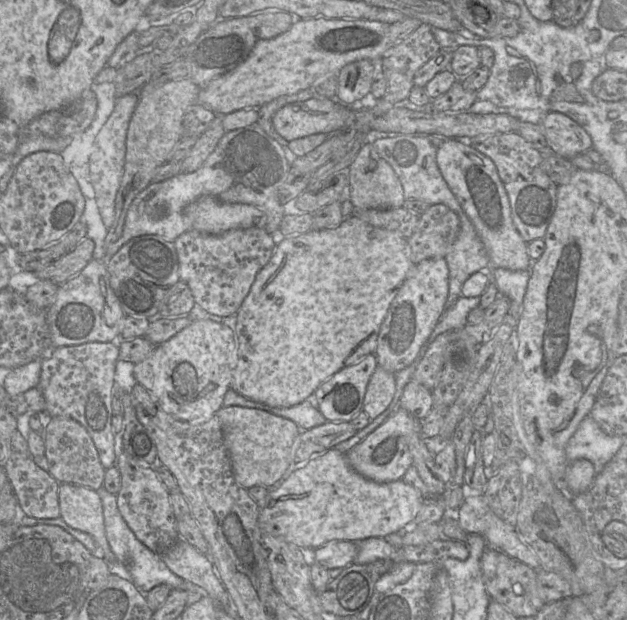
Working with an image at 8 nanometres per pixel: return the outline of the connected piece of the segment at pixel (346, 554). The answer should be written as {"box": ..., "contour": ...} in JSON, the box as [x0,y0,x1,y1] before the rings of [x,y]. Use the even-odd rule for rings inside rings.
{"box":[314,541,358,569],"contour":[[[331,541],[314,549],[314,562],[326,569],[344,568],[354,563],[358,545],[352,541]]]}

